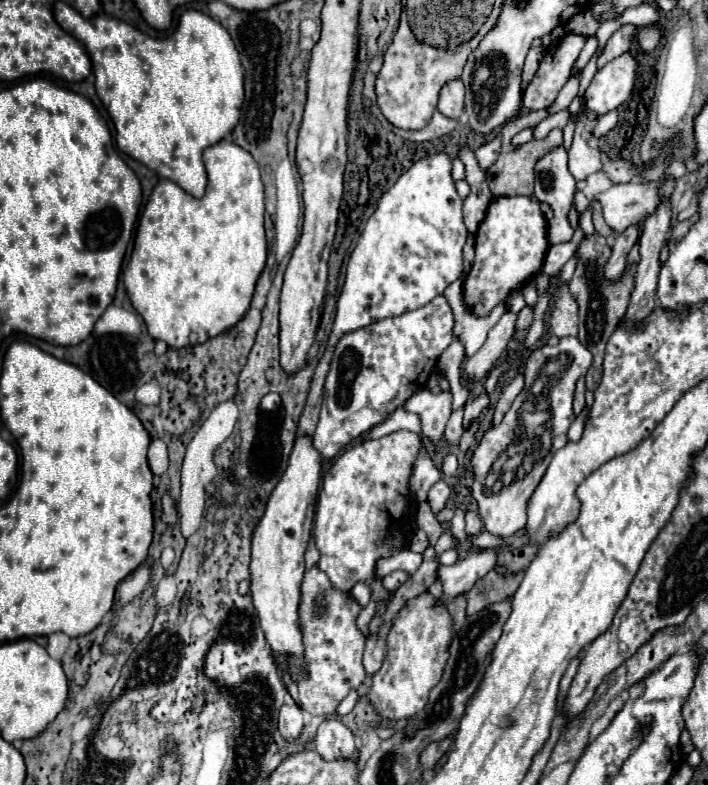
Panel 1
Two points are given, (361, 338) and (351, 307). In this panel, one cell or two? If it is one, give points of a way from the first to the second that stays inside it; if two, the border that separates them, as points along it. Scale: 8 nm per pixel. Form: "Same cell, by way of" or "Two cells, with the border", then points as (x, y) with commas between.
Two cells, with the border (326, 380), (336, 345), (344, 335), (356, 331), (356, 329), (367, 327), (369, 324), (376, 323), (376, 321), (397, 317), (410, 311)

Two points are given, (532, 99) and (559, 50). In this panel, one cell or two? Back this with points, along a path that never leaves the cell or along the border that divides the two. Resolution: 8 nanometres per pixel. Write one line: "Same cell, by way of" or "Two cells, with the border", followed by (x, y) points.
Same cell, by way of (531, 92), (548, 78)

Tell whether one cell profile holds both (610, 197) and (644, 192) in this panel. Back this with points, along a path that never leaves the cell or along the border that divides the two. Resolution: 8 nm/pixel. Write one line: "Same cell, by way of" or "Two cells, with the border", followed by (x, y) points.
Same cell, by way of (627, 198)

